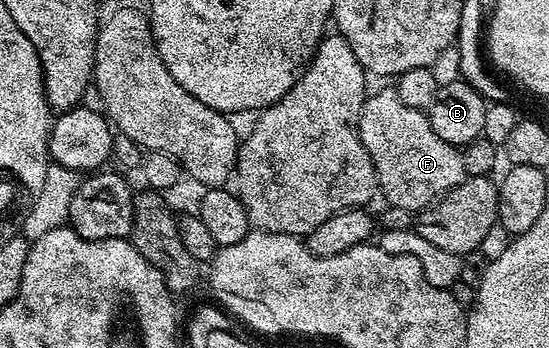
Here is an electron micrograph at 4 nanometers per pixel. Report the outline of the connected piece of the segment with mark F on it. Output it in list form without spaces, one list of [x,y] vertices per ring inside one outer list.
[[[387,86],[380,92],[372,91],[368,95],[367,101],[363,104],[363,112],[359,115],[359,137],[375,167],[378,191],[387,199],[386,203],[390,206],[403,207],[412,214],[418,213],[431,207],[435,201],[447,196],[468,179],[462,151],[456,145],[437,138],[437,134],[433,134],[433,126],[427,121],[427,113],[405,106],[401,98],[397,98],[394,87]]]

